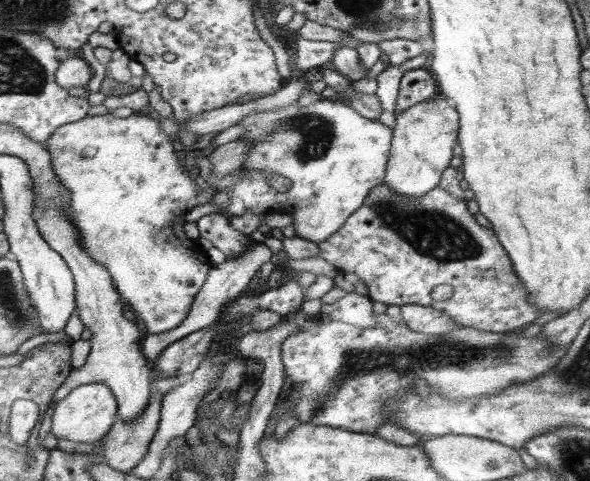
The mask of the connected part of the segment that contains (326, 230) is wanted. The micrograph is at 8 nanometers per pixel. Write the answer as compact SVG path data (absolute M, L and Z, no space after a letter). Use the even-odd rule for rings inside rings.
M321 98L310 106L296 104L254 113L235 125L242 125L245 130L238 139L252 142L253 148L238 172L241 178L229 188L220 190L230 197L230 204L225 210L233 219L246 213L290 214L295 235L319 243L340 230L346 219L361 207L372 187L385 182L393 130L380 121L363 118L341 99ZM272 175L285 176L291 187L286 192L274 190L267 183L267 178Z

